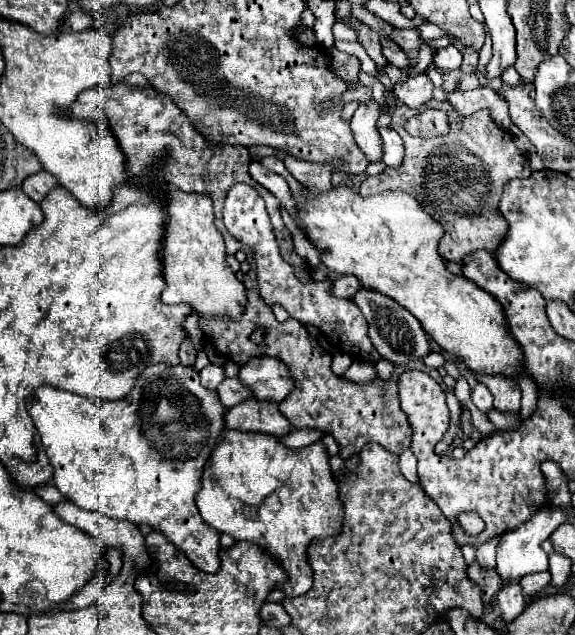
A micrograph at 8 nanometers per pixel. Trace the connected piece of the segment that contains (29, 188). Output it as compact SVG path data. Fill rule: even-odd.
M36 172L32 176L28 176L24 182L22 182L22 190L36 202L42 202L44 196L58 184L58 180L50 174L50 172Z

